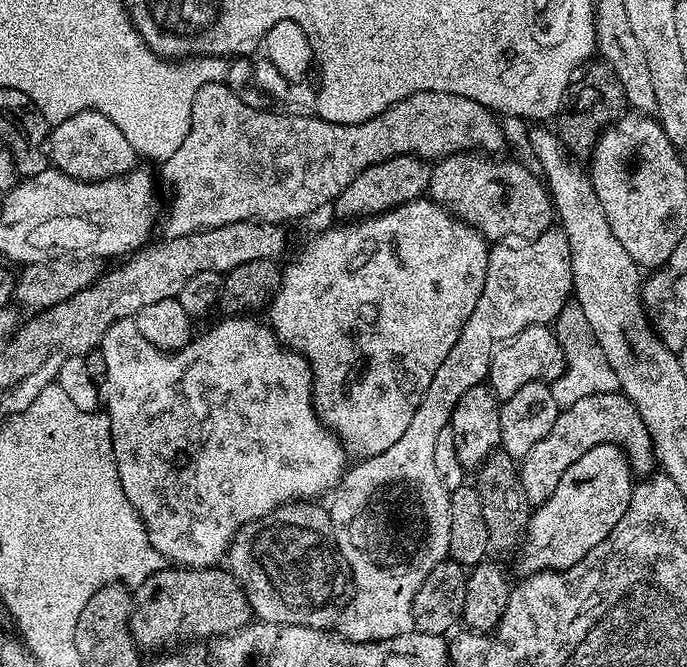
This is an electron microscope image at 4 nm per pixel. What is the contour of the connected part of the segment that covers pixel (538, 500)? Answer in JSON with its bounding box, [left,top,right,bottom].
[519,390,656,506]

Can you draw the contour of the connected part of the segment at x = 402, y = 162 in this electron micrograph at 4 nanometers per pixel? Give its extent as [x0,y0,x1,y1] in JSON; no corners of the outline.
[334,156,431,222]

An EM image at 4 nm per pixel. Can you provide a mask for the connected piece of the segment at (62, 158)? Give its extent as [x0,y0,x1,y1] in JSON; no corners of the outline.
[46,108,138,180]

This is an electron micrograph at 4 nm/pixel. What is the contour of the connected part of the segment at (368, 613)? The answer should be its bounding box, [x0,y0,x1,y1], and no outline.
[328,226,573,644]

